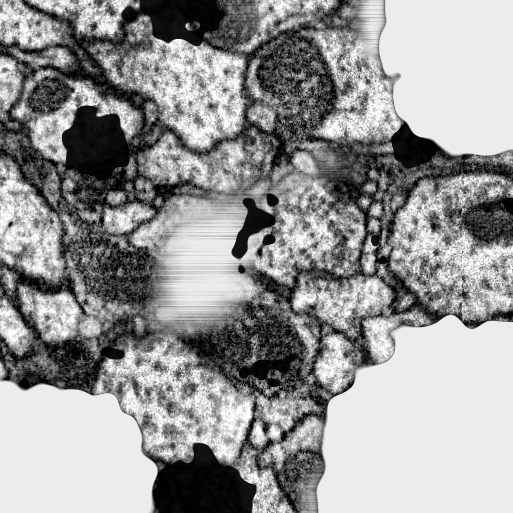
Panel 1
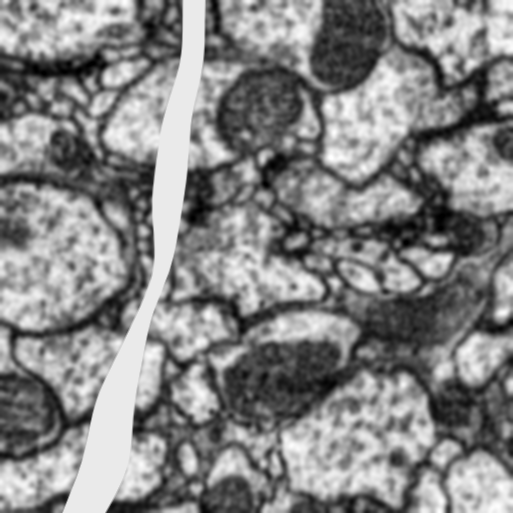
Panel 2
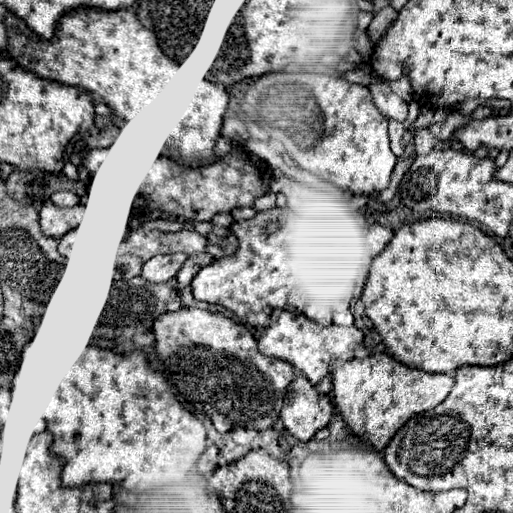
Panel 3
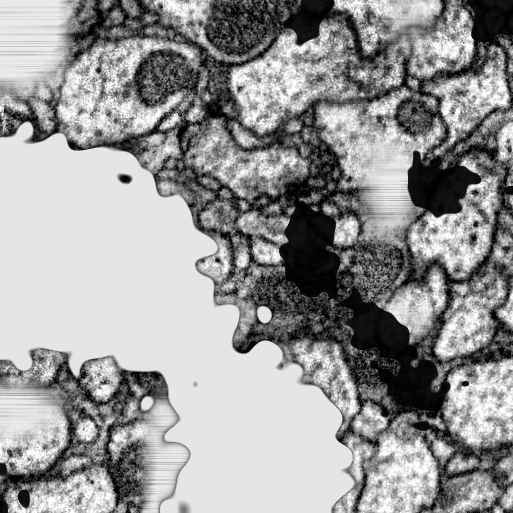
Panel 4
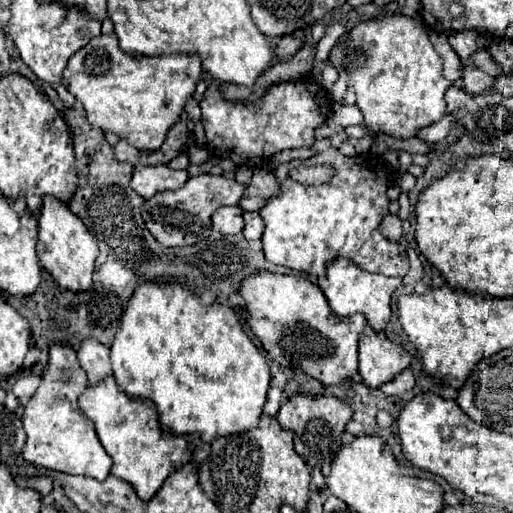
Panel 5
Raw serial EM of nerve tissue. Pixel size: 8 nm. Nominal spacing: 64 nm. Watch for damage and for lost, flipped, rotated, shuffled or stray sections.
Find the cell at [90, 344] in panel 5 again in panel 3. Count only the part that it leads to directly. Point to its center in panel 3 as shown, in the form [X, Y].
[0, 404]

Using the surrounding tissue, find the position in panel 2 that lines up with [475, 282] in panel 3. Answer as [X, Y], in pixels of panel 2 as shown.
[6, 232]

